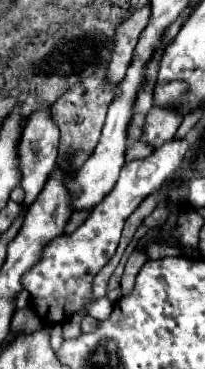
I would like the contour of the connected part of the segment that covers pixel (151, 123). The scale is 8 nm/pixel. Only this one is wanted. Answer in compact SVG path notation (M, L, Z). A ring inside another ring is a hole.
M151 109L151 113L147 113L145 117L141 139L153 149L159 149L163 143L175 137L179 123L181 121L179 117L175 117L175 113L163 113L161 109Z

